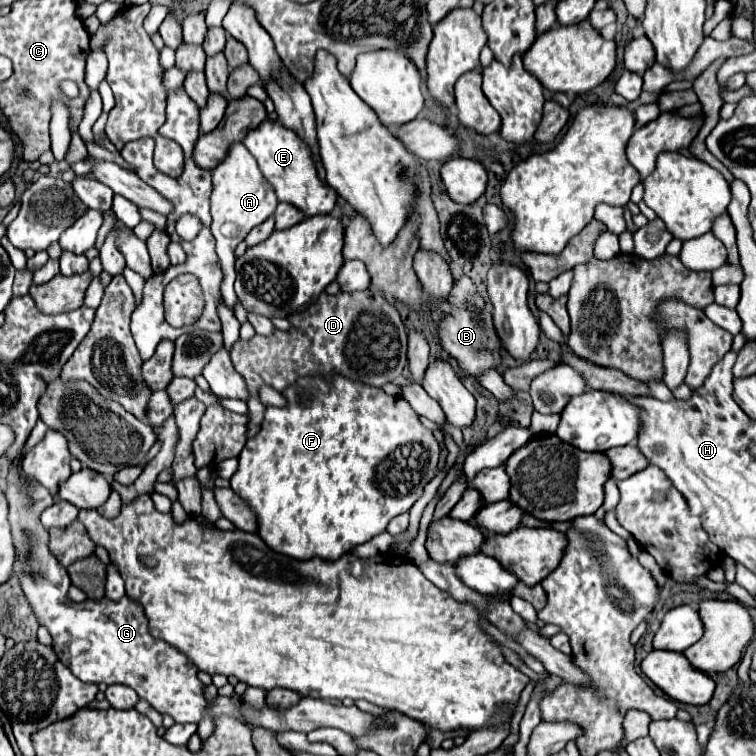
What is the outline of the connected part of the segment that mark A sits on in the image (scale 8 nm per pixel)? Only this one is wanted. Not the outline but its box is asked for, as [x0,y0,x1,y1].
[211,144,277,310]

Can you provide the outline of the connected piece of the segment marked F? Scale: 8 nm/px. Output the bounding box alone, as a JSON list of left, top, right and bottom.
[231,376,439,560]

